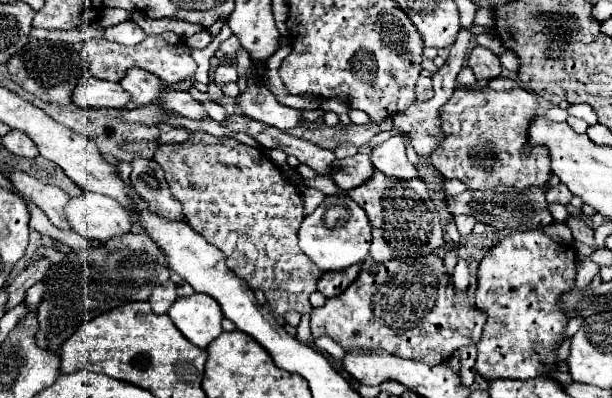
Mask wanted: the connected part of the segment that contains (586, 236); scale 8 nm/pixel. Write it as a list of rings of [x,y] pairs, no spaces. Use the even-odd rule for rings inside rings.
[[[573,215],[573,217],[567,221],[567,225],[571,227],[573,237],[575,237],[577,241],[583,241],[585,245],[595,245],[593,229],[591,229],[591,227],[587,227],[587,225],[585,225],[585,221],[581,221],[579,217],[575,217],[575,215]]]

